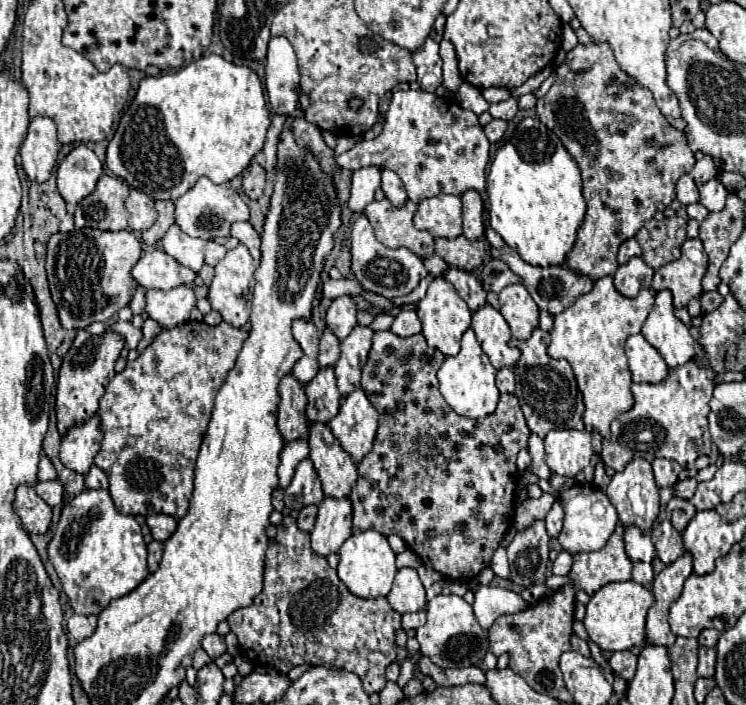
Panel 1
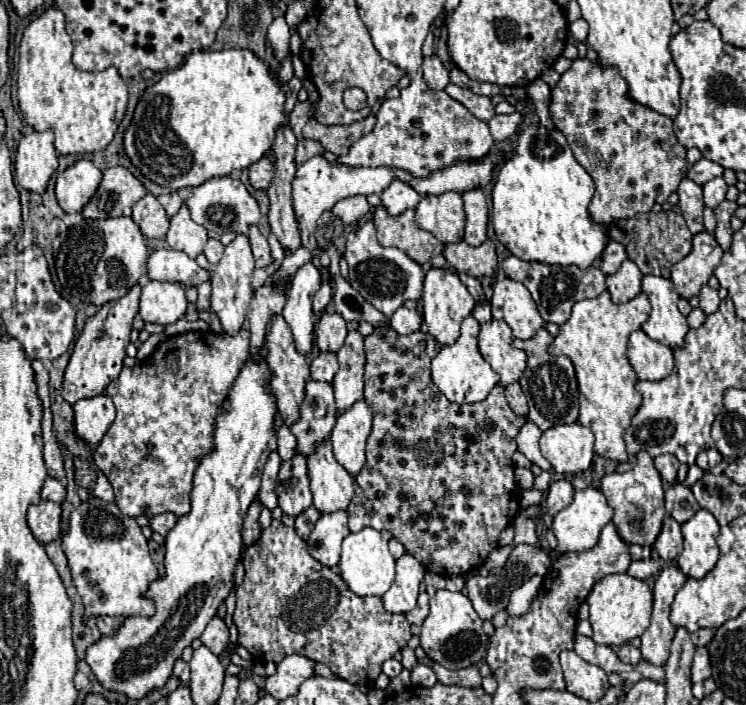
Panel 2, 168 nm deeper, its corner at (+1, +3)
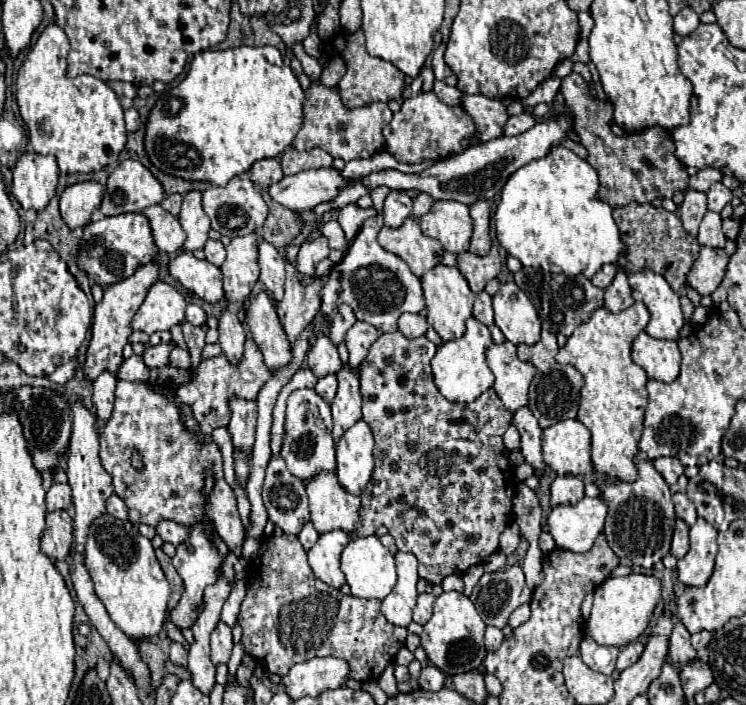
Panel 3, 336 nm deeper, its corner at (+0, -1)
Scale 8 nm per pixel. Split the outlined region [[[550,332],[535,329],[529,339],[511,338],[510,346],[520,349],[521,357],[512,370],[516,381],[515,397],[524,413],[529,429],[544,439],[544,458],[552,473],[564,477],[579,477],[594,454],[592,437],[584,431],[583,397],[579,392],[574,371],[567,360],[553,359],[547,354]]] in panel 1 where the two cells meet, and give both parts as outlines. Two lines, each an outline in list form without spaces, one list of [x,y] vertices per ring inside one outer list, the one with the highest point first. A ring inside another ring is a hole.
[[[535,329],[529,339],[511,338],[510,346],[520,349],[521,357],[512,370],[516,381],[515,397],[524,413],[529,429],[541,439],[547,433],[560,429],[584,430],[583,397],[579,392],[574,371],[567,360],[553,359],[547,354],[550,332]]]
[[[584,430],[549,431],[544,439],[544,458],[552,473],[577,479],[592,463],[591,438],[591,434]]]

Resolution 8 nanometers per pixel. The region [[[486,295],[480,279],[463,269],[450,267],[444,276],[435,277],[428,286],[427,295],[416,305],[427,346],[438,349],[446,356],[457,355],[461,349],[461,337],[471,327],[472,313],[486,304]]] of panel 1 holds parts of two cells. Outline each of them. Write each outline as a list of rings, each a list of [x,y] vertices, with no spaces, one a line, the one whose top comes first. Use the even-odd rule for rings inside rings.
[[[450,267],[444,278],[455,287],[455,290],[465,300],[472,313],[486,304],[487,292],[483,290],[480,279],[477,279],[471,272]]]
[[[444,276],[435,277],[428,286],[427,295],[416,305],[417,315],[422,323],[422,335],[424,335],[427,346],[438,349],[446,356],[459,353],[461,337],[472,324],[472,312],[465,303],[455,287]]]

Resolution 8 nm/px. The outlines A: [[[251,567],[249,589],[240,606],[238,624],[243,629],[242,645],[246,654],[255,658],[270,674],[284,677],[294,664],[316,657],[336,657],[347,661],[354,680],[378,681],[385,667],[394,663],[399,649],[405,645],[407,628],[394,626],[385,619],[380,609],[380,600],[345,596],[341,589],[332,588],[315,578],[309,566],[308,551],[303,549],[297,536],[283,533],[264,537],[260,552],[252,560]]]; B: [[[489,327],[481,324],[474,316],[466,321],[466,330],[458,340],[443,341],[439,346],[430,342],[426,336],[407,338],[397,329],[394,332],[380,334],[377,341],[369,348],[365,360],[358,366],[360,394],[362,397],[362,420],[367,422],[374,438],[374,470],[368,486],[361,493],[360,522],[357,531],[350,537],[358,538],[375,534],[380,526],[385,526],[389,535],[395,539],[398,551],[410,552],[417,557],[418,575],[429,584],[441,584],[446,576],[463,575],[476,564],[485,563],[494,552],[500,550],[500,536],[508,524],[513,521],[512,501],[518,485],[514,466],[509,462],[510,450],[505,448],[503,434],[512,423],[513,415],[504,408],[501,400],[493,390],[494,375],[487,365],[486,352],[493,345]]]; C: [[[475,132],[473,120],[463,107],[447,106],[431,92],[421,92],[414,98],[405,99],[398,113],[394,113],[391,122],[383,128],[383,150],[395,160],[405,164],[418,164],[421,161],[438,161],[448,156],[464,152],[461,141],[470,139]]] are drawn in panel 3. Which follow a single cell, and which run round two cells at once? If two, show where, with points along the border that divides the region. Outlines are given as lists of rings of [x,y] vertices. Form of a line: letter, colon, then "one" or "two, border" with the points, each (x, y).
A: one
B: two, border (438, 346), (429, 364), (434, 385), (444, 397), (450, 401), (467, 402), (491, 388)
C: one

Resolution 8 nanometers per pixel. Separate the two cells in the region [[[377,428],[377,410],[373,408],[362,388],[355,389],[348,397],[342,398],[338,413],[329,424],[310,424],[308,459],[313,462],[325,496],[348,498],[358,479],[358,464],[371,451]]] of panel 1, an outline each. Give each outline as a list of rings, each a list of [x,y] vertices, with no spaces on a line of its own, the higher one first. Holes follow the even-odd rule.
[[[362,388],[355,389],[348,397],[342,398],[340,409],[336,417],[329,421],[328,427],[335,439],[339,441],[341,448],[353,459],[353,462],[360,464],[373,447],[378,428],[377,410],[373,408]]]
[[[310,424],[308,442],[308,459],[313,462],[324,495],[348,498],[358,479],[358,464],[341,448],[328,424]]]

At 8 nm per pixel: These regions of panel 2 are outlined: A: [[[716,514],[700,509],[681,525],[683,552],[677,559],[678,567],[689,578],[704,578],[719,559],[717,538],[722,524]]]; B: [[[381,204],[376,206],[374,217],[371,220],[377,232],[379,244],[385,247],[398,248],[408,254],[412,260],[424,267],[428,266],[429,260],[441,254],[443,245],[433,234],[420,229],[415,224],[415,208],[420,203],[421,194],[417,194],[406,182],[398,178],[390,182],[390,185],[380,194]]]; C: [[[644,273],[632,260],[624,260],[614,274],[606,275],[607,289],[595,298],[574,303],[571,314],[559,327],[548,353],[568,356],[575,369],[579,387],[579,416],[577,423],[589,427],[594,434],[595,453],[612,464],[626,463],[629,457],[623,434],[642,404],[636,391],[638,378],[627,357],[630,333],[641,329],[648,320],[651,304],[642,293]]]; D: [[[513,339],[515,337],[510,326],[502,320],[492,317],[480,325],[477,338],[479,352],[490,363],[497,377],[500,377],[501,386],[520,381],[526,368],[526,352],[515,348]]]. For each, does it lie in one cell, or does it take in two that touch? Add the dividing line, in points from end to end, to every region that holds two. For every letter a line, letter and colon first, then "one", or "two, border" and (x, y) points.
A: one
B: two, border (381, 202), (391, 215), (396, 215), (405, 209), (414, 209)
C: two, border (607, 289), (610, 298), (616, 303), (626, 301), (641, 293)
D: one

